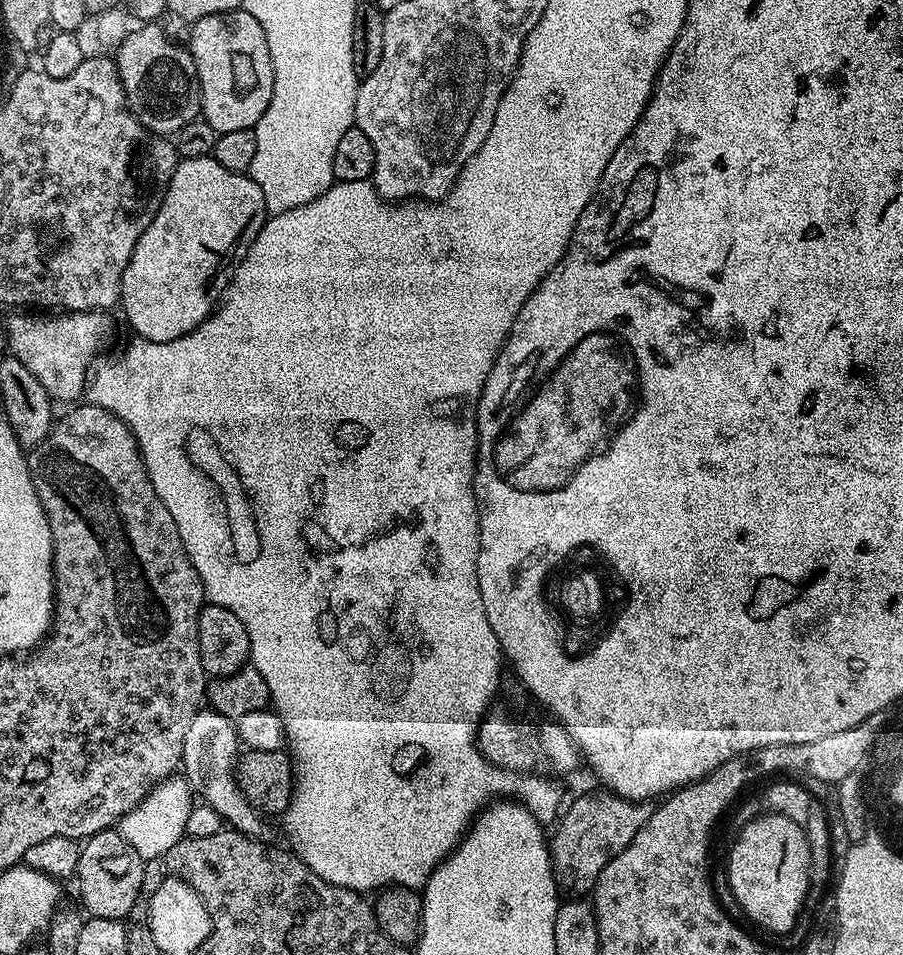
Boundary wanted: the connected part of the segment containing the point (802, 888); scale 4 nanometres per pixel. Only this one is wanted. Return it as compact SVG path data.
M770 814L756 816L739 830L740 837L733 842L732 849L728 852L726 875L734 898L740 903L740 911L754 923L761 924L772 932L788 932L795 926L796 919L800 916L800 907L808 892L810 893L810 846L804 833L804 825L790 822L790 818L782 818L778 814Z

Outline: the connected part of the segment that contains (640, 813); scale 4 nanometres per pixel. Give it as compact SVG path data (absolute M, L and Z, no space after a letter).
M607 790L599 791L588 792L585 796L578 797L569 808L567 805L562 819L555 825L554 831L556 833L553 836L551 833L550 836L552 873L556 876L556 883L561 889L573 888L576 891L573 893L576 894L591 893L602 874L602 870L615 856L622 854L622 850L626 850L626 846L630 846L634 834L638 834L640 827L652 816L653 805L651 803L627 800Z

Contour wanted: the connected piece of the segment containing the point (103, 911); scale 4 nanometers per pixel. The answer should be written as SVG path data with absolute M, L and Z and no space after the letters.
M119 830L95 832L83 841L76 867L75 883L80 883L83 911L91 918L124 920L131 917L134 902L138 902L144 881L145 860L122 838Z

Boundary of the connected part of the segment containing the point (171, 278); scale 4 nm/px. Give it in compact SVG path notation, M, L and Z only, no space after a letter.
M211 156L180 160L170 178L168 189L164 191L158 214L154 214L150 226L146 226L146 230L138 238L138 246L134 246L134 254L122 274L120 304L122 309L124 308L124 316L128 319L129 326L136 331L133 333L139 339L149 340L150 342L174 342L174 338L182 338L186 334L190 334L190 330L198 327L217 307L218 301L223 297L224 289L227 288L229 280L232 279L233 274L238 270L238 266L243 262L249 246L254 242L254 238L264 227L264 221L268 215L266 202L262 198L262 190L258 190L258 186L252 181L251 176L242 172L226 170L226 166L222 166Z

